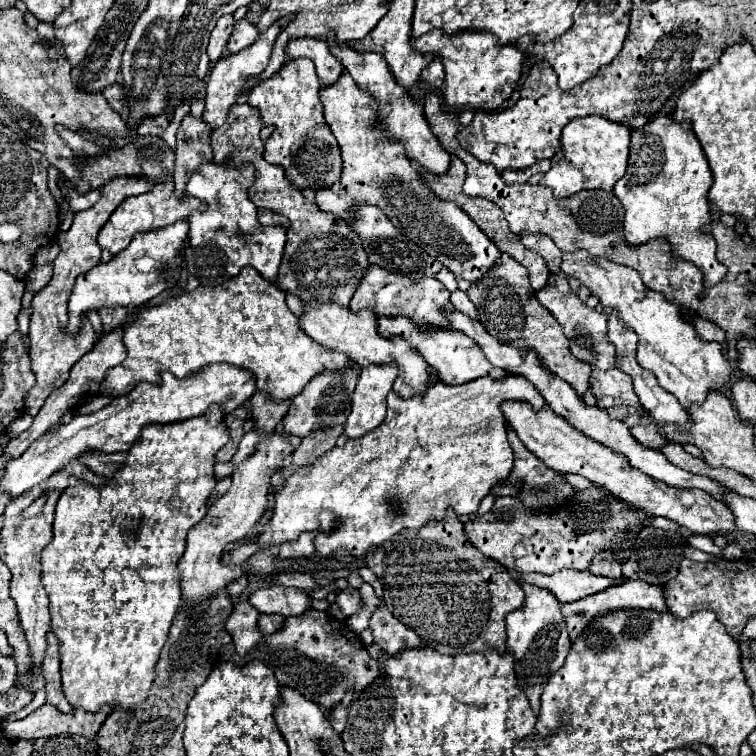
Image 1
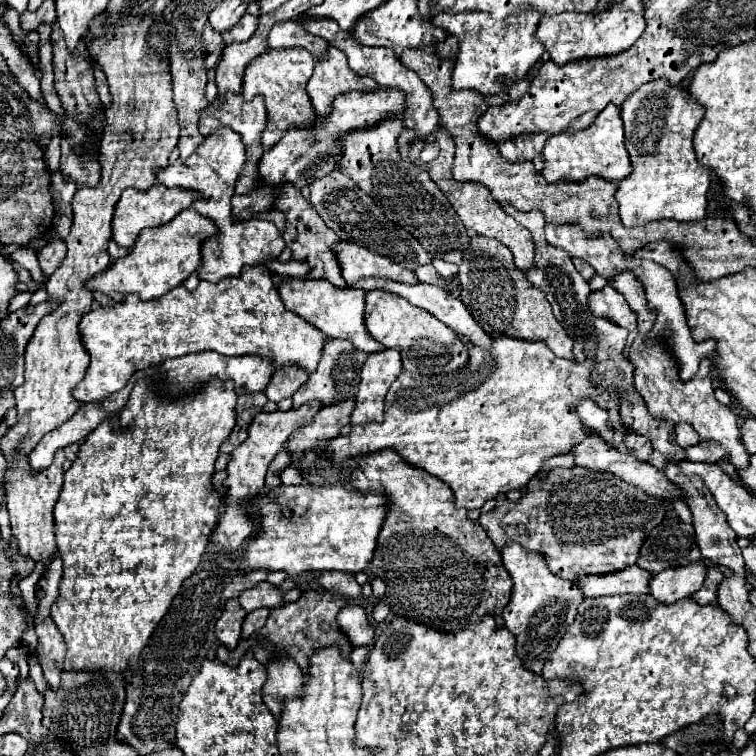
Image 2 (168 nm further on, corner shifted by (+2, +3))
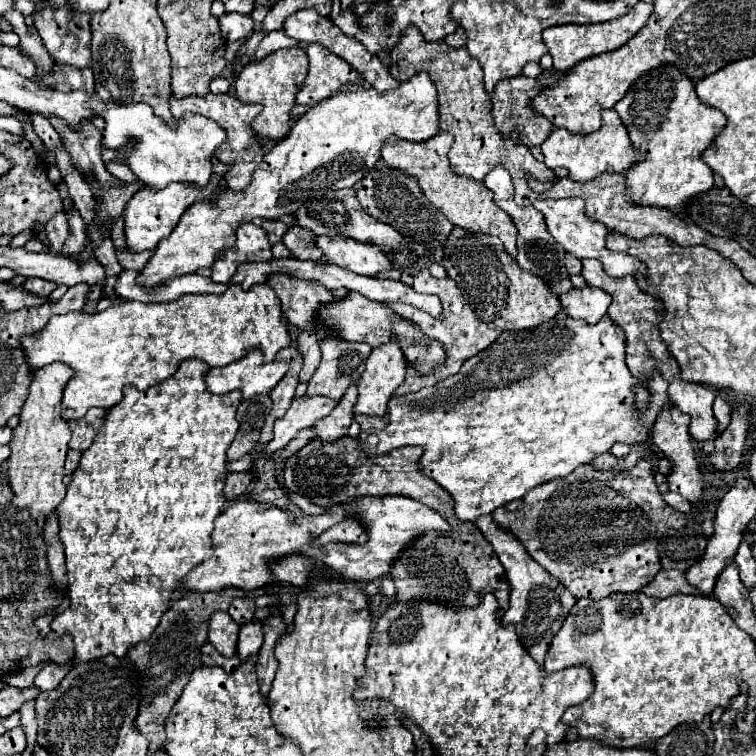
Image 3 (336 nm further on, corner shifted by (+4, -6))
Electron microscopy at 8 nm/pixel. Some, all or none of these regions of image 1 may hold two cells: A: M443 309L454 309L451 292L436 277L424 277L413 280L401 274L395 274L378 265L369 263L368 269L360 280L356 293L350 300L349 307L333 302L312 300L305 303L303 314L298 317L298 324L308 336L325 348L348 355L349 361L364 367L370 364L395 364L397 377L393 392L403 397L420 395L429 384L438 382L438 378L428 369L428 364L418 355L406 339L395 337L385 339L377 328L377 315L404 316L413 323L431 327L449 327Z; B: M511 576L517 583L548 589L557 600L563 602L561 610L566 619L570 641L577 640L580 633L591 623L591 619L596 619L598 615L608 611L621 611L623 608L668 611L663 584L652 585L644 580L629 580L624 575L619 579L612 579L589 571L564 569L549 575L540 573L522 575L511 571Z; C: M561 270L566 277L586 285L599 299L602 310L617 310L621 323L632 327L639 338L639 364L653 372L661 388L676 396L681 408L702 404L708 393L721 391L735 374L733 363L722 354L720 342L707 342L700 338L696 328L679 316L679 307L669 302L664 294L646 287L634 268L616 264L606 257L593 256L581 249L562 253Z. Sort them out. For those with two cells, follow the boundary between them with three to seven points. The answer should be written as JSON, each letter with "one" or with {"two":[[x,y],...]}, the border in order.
{"A":{"two":[[349,306],[354,311],[362,307],[368,307],[376,315]]},"B":{"two":[[629,580],[612,585],[591,595],[585,595],[576,601],[563,603]]},"C":"one"}

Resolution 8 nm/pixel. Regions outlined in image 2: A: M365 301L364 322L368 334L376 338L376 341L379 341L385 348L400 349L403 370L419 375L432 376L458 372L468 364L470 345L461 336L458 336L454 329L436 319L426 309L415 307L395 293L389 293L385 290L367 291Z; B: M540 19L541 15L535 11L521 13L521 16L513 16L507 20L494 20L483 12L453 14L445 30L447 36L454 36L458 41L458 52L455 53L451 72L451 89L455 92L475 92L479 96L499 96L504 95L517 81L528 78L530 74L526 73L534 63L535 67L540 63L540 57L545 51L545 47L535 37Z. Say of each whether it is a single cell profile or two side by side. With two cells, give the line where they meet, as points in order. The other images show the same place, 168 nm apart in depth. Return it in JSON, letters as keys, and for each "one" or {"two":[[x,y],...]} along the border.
{"A":"one","B":"one"}

